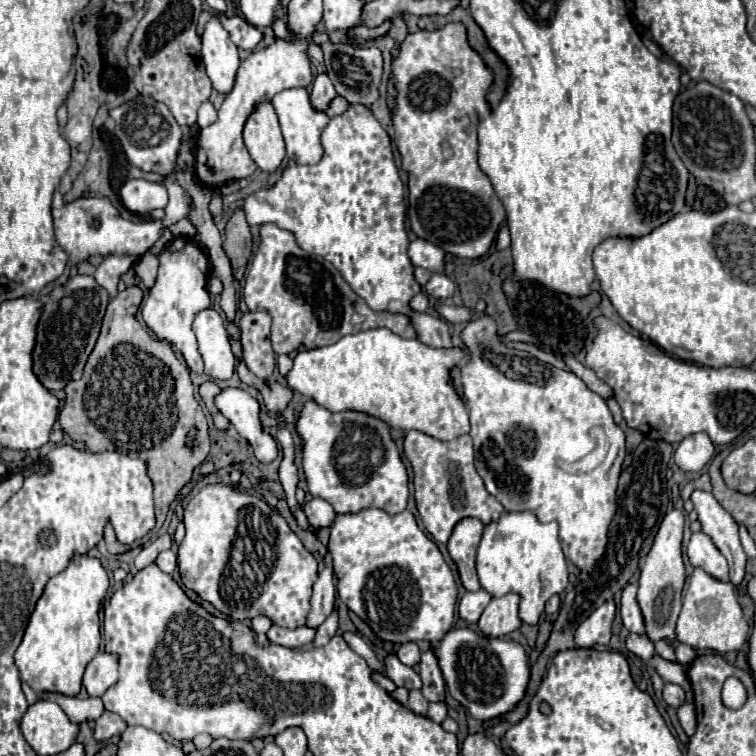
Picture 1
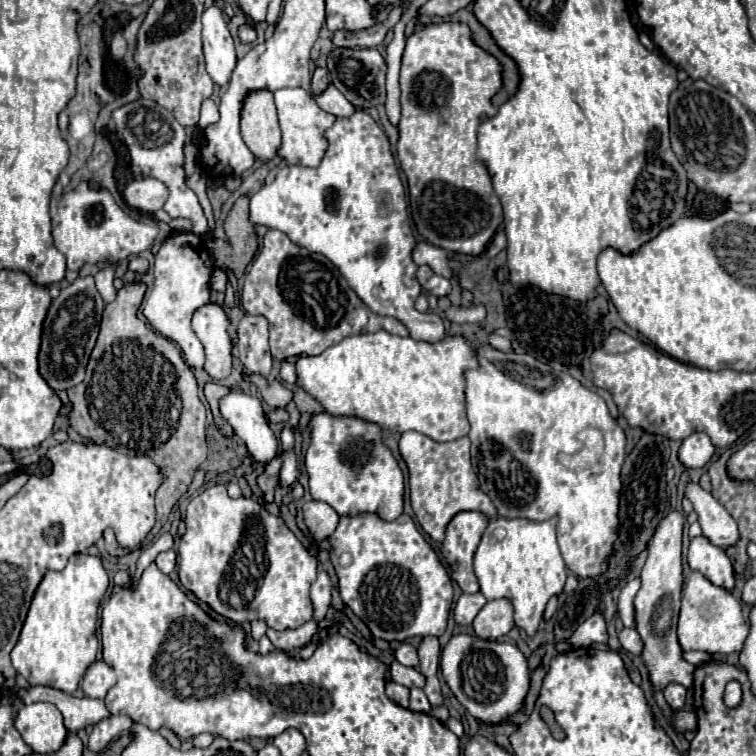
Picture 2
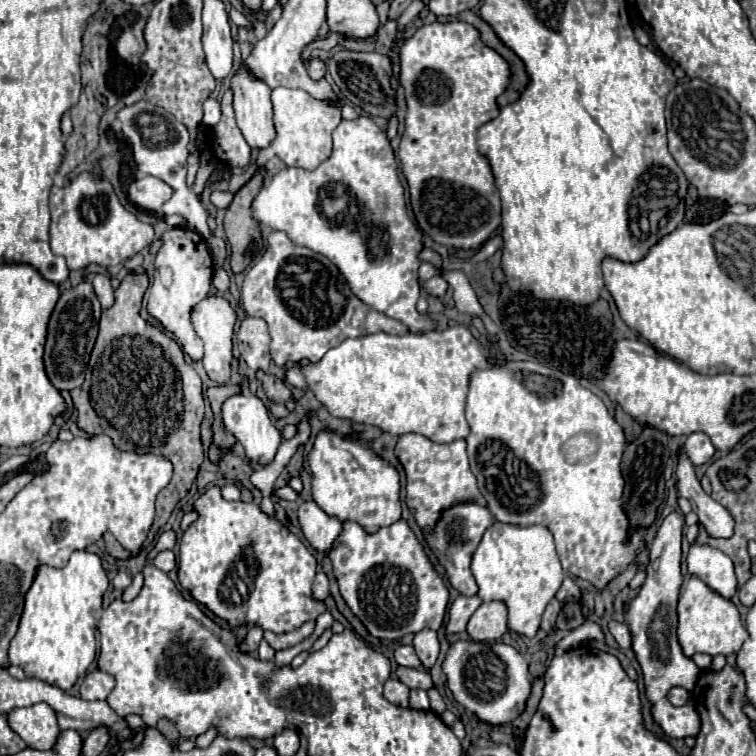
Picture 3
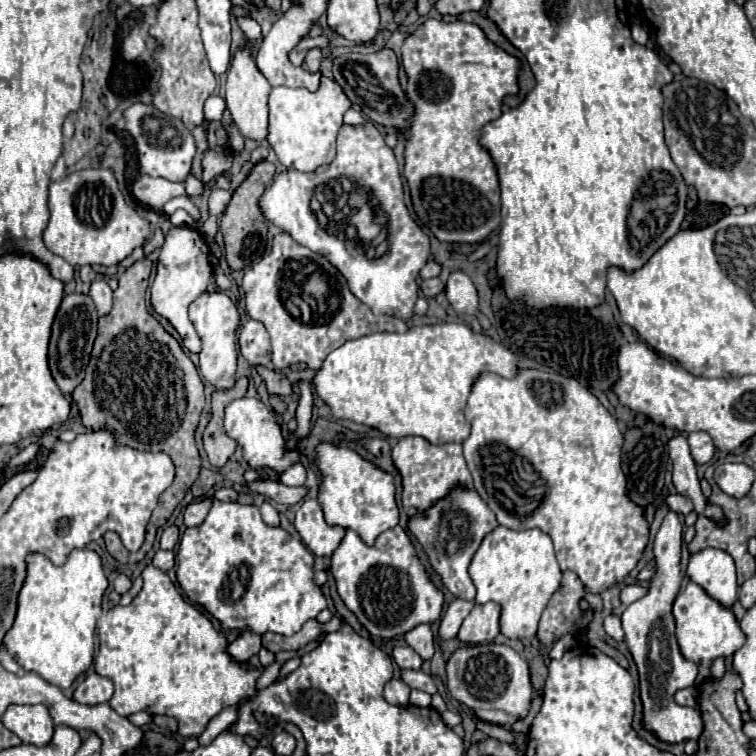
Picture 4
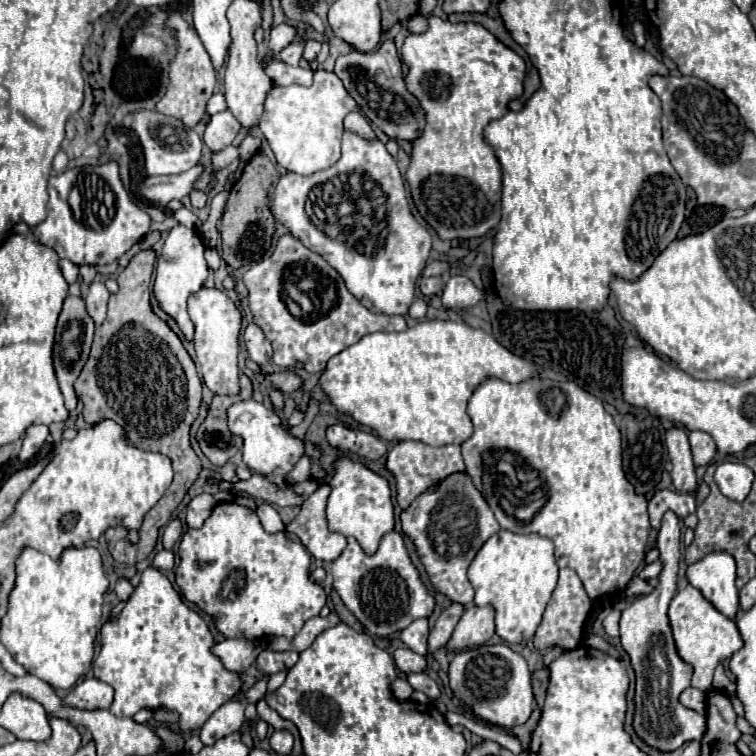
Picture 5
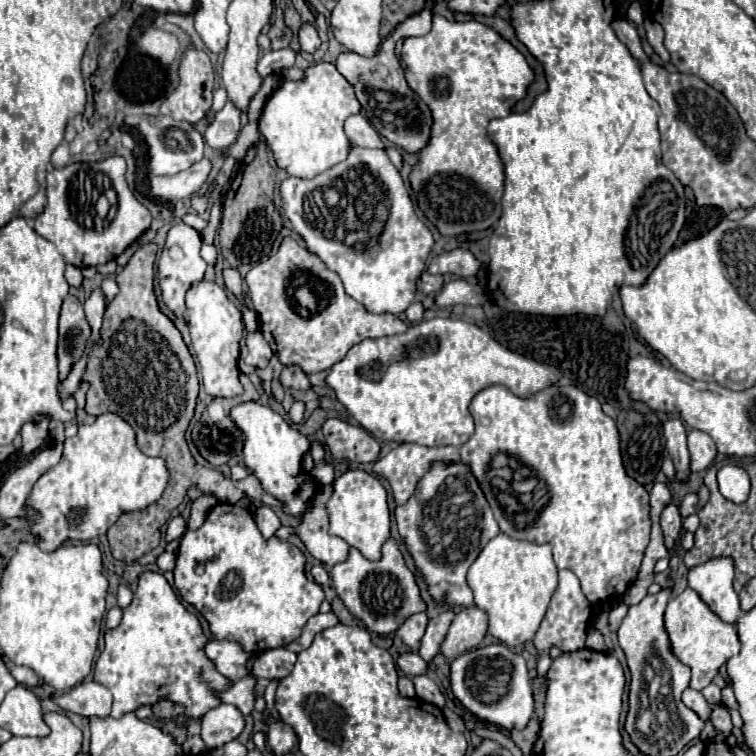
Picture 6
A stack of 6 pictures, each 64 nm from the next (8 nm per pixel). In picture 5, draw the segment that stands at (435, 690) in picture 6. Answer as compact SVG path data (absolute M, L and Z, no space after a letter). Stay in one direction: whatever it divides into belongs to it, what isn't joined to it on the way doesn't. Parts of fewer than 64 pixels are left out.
M420 672L420 674L408 674L408 682L414 690L418 692L424 692L430 702L438 702L440 700L440 690L438 690L438 684L426 674L426 672Z

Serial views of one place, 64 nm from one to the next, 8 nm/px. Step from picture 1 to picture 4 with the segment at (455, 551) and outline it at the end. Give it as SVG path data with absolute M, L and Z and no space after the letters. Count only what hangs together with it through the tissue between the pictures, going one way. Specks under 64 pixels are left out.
M452 488L444 500L436 500L428 512L416 512L408 518L408 532L420 542L424 552L428 554L430 566L440 576L442 584L462 600L474 600L476 588L468 576L468 564L476 550L480 548L484 536L498 528L496 516L484 504L484 500L478 496L476 490L468 488Z

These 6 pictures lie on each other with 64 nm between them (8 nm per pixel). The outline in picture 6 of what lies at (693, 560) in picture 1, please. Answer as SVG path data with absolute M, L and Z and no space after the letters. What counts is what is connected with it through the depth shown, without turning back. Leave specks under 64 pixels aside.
M714 558L688 572L688 586L726 624L736 624L742 616L738 594L732 588L734 566L728 558Z

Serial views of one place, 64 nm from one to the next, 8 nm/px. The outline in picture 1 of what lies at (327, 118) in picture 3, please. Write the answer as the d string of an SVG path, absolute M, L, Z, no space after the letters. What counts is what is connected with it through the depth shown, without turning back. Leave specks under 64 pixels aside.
M306 88L282 90L272 98L272 104L280 118L280 128L282 128L284 142L286 142L286 156L294 160L296 164L318 164L320 156L324 154L324 148L320 144L320 134L328 126L330 118L322 110L316 110L310 104L310 96Z

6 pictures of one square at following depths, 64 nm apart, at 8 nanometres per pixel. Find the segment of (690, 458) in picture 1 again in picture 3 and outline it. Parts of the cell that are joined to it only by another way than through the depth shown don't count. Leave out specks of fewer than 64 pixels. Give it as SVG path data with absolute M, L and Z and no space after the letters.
M704 432L690 434L686 444L684 444L684 448L686 448L686 454L688 454L688 458L692 460L694 466L706 464L714 456L714 446L712 446L710 438Z

